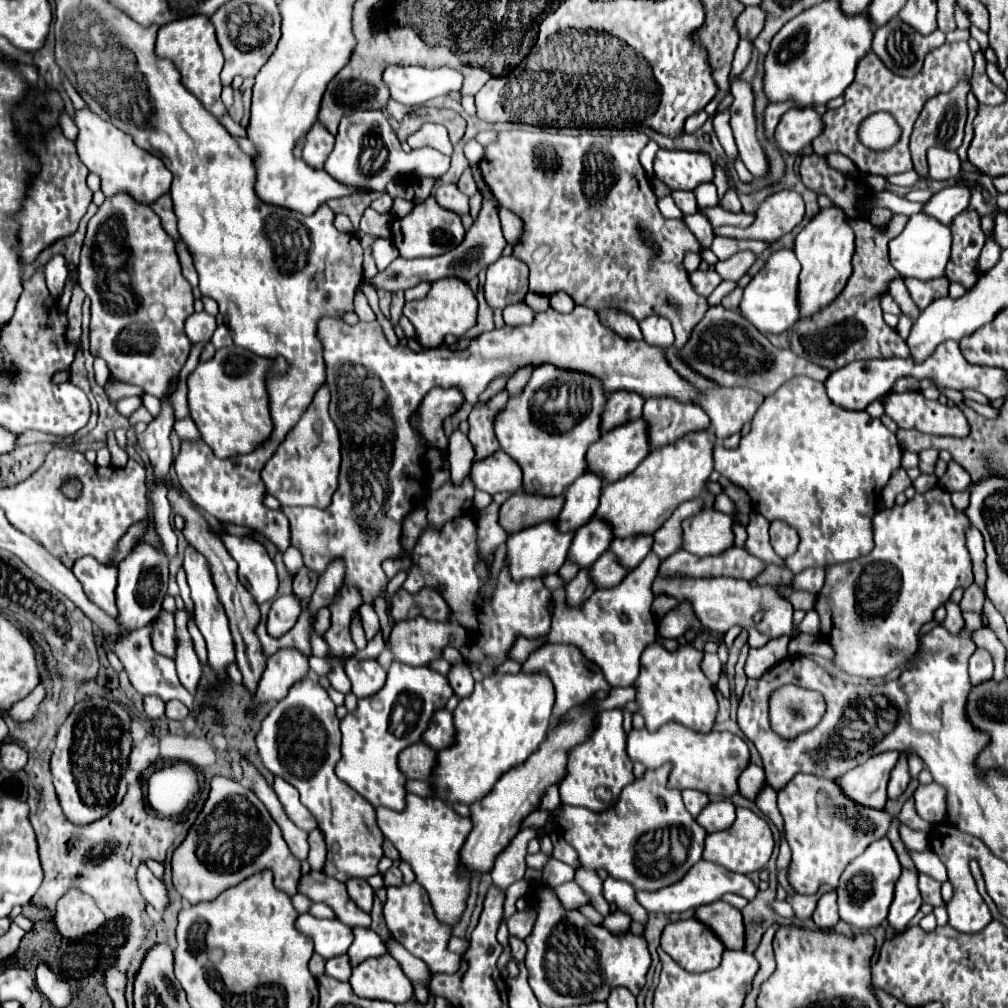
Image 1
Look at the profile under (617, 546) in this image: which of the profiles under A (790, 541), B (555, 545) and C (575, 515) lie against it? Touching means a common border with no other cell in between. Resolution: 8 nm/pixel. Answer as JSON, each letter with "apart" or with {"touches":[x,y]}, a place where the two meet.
{"A":"apart","B":"apart","C":"apart"}

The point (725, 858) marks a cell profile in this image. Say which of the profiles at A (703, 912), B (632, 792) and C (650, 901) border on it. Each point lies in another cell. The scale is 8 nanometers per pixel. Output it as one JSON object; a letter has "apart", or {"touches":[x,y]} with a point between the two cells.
{"A":"apart","B":{"touches":[703,846]},"C":{"touches":[723,866]}}

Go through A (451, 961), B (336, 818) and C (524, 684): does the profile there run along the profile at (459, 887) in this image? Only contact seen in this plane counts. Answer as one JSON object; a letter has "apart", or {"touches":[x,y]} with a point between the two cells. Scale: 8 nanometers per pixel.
{"A":{"touches":[432,905]},"B":{"touches":[377,824]},"C":{"touches":[442,799]}}

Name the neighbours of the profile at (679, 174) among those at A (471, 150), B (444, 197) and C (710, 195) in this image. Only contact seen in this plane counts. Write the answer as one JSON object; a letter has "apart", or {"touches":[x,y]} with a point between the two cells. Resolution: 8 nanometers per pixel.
{"A":"apart","B":"apart","C":{"touches":[701,184]}}

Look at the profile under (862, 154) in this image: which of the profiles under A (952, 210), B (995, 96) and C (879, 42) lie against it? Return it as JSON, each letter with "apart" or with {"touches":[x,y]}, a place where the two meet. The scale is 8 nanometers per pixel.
{"A":"apart","B":{"touches":[972,67]},"C":{"touches":[902,75]}}

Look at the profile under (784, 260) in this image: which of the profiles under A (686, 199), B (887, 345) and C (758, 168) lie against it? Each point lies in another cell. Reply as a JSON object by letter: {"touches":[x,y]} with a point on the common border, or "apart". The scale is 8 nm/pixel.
{"A":"apart","B":{"touches":[777,333]},"C":"apart"}

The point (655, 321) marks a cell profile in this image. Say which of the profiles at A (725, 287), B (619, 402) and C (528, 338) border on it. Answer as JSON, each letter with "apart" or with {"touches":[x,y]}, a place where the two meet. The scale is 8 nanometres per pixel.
{"A":"apart","B":"apart","C":{"touches":[653,344]}}

